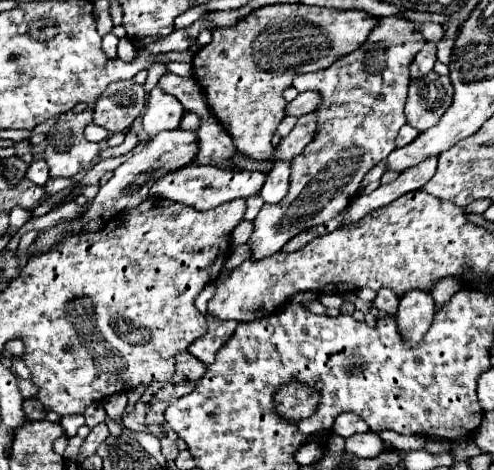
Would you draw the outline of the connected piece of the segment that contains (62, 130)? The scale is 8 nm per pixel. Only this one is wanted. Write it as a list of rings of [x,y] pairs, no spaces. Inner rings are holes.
[[[84,109],[80,113],[64,113],[50,129],[50,133],[46,135],[46,153],[44,153],[44,159],[46,163],[50,165],[50,177],[74,177],[74,173],[86,169],[86,165],[94,163],[96,157],[98,157],[98,143],[90,143],[86,137],[84,137],[84,129],[86,125],[92,121],[92,109]]]

